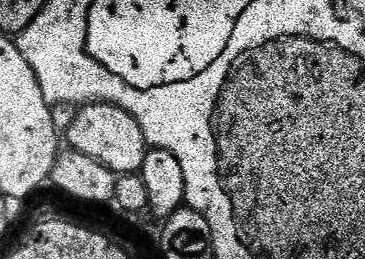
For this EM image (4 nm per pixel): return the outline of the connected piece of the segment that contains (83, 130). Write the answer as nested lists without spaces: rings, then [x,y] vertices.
[[[90,103],[81,106],[76,112],[74,123],[70,125],[66,132],[66,138],[73,152],[78,155],[85,155],[94,161],[98,161],[106,169],[110,169],[113,175],[119,177],[121,175],[130,175],[139,172],[146,144],[144,134],[138,125],[138,121],[134,117],[130,117],[130,113],[126,113],[121,107],[115,107],[112,103]]]

